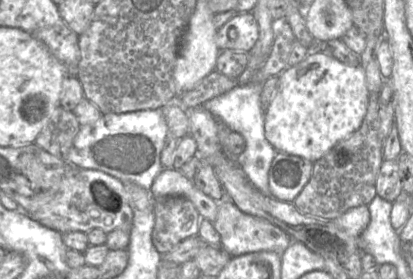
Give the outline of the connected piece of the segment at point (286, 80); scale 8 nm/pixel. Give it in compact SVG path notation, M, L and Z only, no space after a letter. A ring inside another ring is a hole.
M321 50L311 51L303 61L295 66L288 66L279 74L276 95L265 111L265 137L277 153L297 156L315 163L338 142L360 128L367 112L369 94L361 65L349 66Z

